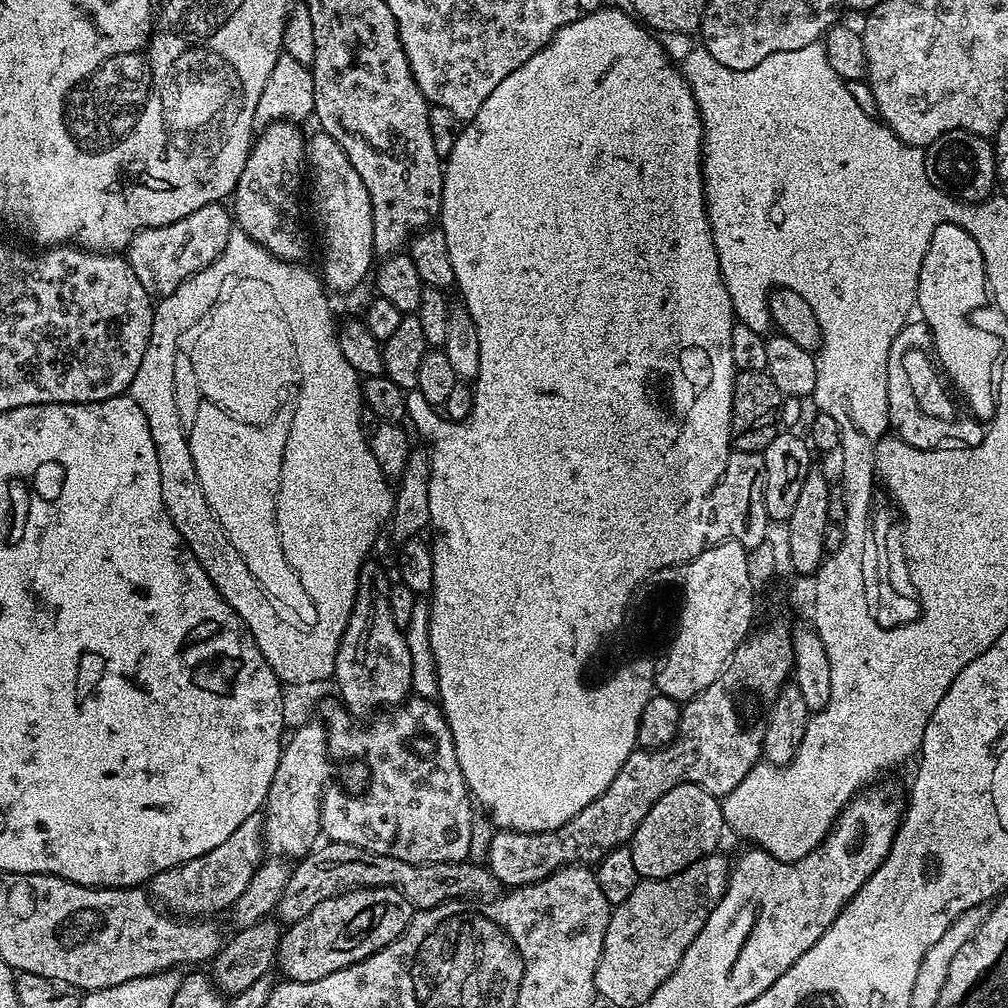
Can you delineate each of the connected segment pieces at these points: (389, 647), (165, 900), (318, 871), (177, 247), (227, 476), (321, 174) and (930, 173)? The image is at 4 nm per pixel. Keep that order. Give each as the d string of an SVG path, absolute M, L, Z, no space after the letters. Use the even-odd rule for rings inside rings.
M365 562L360 571L354 606L350 610L349 621L346 622L345 632L341 636L332 671L334 684L340 687L341 698L339 699L343 707L356 718L368 718L381 710L388 710L395 705L403 704L412 692L410 650L407 646L405 629L398 627L394 622L394 614L390 614L390 598L388 597L390 579L388 580L387 574L378 565L372 563Z
M259 815L246 818L222 846L214 846L206 854L190 862L182 862L173 868L162 870L162 874L152 877L146 888L153 901L161 909L180 918L212 918L215 912L222 913L232 907L233 902L242 894L257 868L262 863L262 841L264 821Z
M324 842L313 848L308 855L295 861L289 881L282 890L280 903L276 905L274 912L279 923L287 926L306 918L310 910L314 910L314 906L335 896L341 896L344 892L350 892L353 888L396 888L416 910L433 908L451 900L493 899L502 890L501 884L485 865L470 860L411 864L402 862L402 858L374 854L358 846Z
M217 202L202 206L202 210L194 210L194 214L186 214L186 218L178 218L178 222L142 230L129 242L126 259L149 296L169 296L178 290L178 286L209 268L222 254L233 234L234 217L223 203Z
M201 402L198 406L188 438L198 486L202 486L202 494L206 494L214 518L218 518L226 538L230 538L230 546L238 550L242 562L246 562L246 570L254 574L269 600L285 613L292 612L293 621L309 626L315 622L317 611L310 594L306 594L306 586L302 586L302 578L298 578L294 566L286 562L275 512L282 478L280 451L289 418L283 416L271 427L260 429L245 427L237 421L238 418L213 404Z
M316 130L313 136L306 140L306 164L310 169L310 184L312 180L312 200L316 203L316 224L320 227L320 240L324 243L324 272L322 280L333 293L348 292L356 288L364 279L369 279L374 268L374 222L372 221L372 207L370 206L370 194L366 190L362 178L358 178L358 170L350 166L350 158L330 138L330 134Z
M950 130L924 149L926 178L948 196L966 204L978 204L993 195L997 187L996 150L993 141L966 130Z

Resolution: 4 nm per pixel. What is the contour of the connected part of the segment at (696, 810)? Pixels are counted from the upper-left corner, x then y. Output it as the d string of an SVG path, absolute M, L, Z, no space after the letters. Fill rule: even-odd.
M693 784L674 786L642 818L632 836L630 847L634 854L634 870L646 880L661 880L678 874L703 856L713 855L720 844L720 835L726 832L721 801Z

